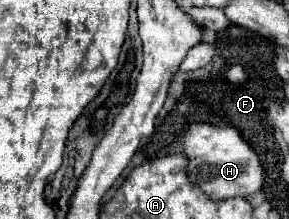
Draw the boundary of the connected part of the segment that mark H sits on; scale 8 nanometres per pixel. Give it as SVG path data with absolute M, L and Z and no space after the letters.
M230 123L222 126L192 124L184 136L184 152L190 158L190 182L200 186L210 198L250 196L258 192L264 182L264 168L260 164L258 154Z

